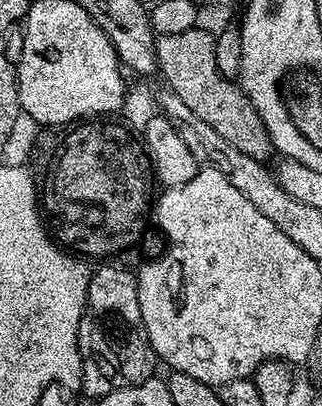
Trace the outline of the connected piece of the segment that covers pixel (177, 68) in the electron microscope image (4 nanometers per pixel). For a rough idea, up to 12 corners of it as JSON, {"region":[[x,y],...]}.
{"region":[[213,32],[154,42],[158,73],[196,119],[269,162],[241,84],[216,67]]}

